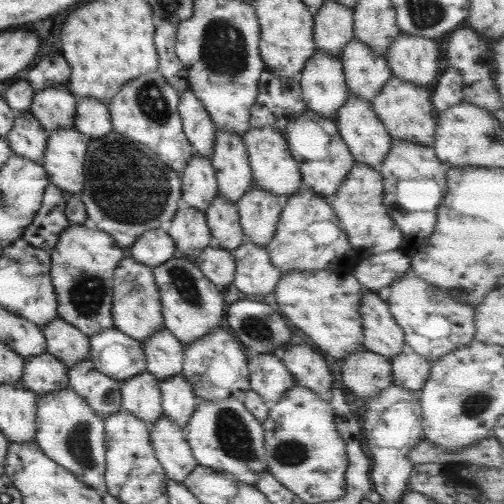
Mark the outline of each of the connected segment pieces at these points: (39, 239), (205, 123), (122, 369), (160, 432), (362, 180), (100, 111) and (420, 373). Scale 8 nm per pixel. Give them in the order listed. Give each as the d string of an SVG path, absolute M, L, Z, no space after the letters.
M49 182L43 194L39 212L31 224L25 228L21 238L36 248L52 250L57 245L62 231L71 225L65 218L66 197L67 194L63 190Z
M190 88L179 93L178 114L183 122L183 131L195 152L211 158L217 129L204 105Z
M104 329L89 338L91 357L96 371L124 382L146 371L146 355L139 341L126 337L119 329Z
M163 414L150 424L150 440L167 478L183 483L196 468L197 460L188 445L186 431Z
M355 162L335 196L329 200L332 210L339 218L341 228L347 234L351 247L357 253L360 252L362 258L390 252L402 246L402 231L388 216L386 207L383 205L383 182L384 179L378 168L370 168L363 162Z
M90 96L78 97L74 127L91 139L106 136L113 130L107 105Z
M409 345L402 346L402 354L393 356L391 370L394 385L411 392L421 392L430 375L430 362L412 351Z

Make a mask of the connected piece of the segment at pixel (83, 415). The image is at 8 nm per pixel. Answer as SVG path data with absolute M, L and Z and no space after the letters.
M71 387L55 390L50 394L43 394L37 399L36 413L36 445L42 449L42 453L51 458L56 464L69 470L80 482L91 486L101 495L107 492L105 483L105 455L107 452L105 440L105 419L96 416L86 401Z

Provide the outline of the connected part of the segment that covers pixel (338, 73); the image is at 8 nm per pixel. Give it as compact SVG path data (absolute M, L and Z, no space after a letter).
M315 49L300 76L306 109L336 121L338 111L349 97L340 56Z

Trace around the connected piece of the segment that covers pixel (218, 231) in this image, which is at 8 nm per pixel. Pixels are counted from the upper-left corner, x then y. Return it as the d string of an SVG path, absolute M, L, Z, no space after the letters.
M220 194L205 210L207 225L214 243L224 250L233 251L245 240L245 232L239 223L236 203L225 200Z

